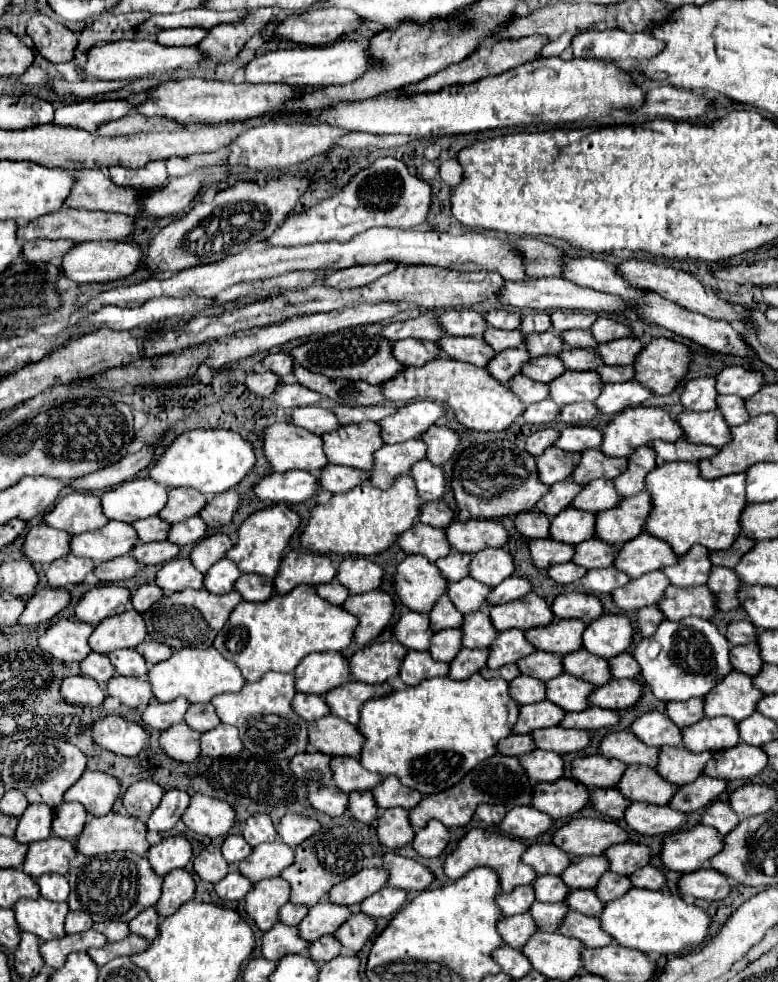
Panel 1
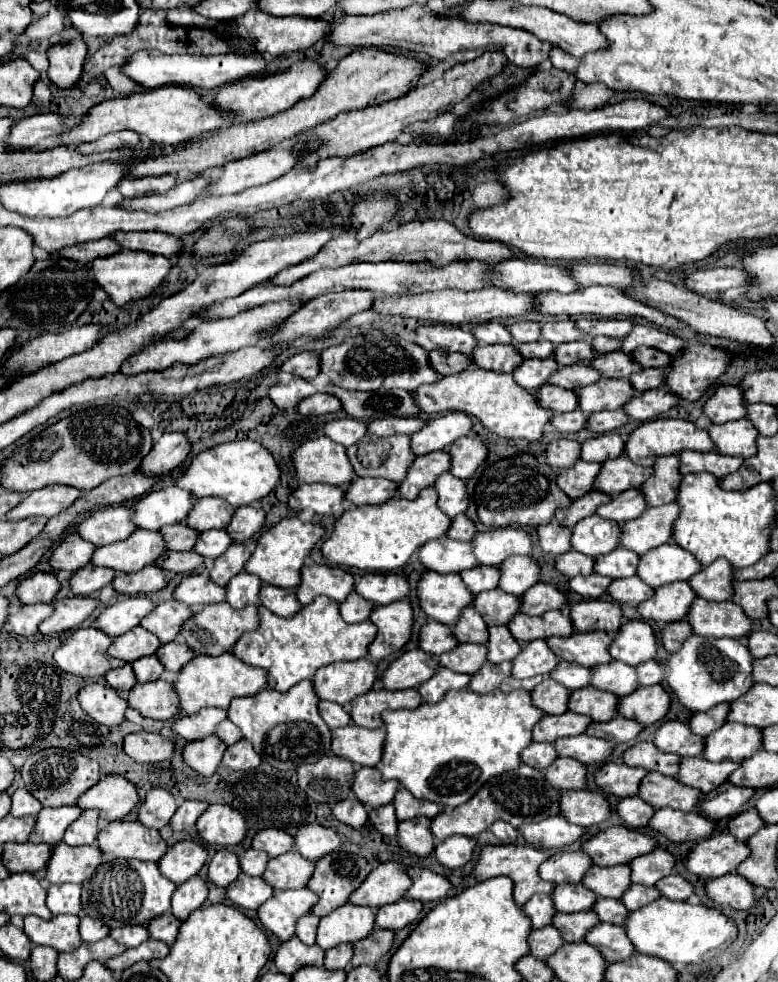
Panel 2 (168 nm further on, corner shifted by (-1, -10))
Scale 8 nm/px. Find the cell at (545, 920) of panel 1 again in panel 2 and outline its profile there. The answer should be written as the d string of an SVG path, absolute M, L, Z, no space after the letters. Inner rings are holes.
M579 911L579 913L555 913L553 915L553 927L565 937L565 943L581 941L587 929L597 925L599 919L591 911Z

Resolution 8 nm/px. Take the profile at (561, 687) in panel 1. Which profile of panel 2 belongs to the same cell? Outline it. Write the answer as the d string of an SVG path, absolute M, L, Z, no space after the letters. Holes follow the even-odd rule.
M585 687L571 691L569 695L569 711L581 713L591 717L593 721L609 721L615 717L615 707L617 707L617 697L609 691L601 691L595 687Z

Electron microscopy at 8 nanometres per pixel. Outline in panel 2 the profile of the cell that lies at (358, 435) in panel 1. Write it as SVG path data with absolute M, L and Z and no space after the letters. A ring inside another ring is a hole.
M393 435L393 437L385 437L381 441L389 443L391 449L389 449L387 459L383 461L383 465L377 467L377 469L361 467L361 463L357 461L357 457L353 453L355 447L347 449L347 455L349 455L351 463L353 463L355 475L359 475L359 477L383 477L383 479L391 479L391 481L399 483L399 481L403 481L403 477L407 473L407 467L415 459L415 455L409 449L409 435Z

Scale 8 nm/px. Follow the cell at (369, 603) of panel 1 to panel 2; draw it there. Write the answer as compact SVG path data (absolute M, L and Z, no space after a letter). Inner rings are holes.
M395 601L373 609L369 621L377 627L377 637L369 645L369 655L373 659L383 659L399 651L409 641L413 609L407 601Z

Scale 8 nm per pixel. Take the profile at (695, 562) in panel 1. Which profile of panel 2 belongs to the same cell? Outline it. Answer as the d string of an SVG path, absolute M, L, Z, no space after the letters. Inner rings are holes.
M717 559L711 565L703 567L701 573L697 573L697 577L689 579L691 589L709 601L727 601L733 595L733 567L723 561Z

